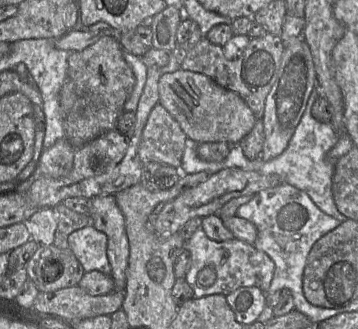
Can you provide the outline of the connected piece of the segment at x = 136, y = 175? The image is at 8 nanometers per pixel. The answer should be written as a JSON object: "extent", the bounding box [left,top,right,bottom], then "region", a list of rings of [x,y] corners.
{"extent":[28,66,161,210],"region":[[[148,66],[147,79],[140,97],[136,121],[128,133],[111,130],[76,149],[71,172],[61,178],[40,177],[28,191],[34,210],[54,208],[69,197],[90,200],[100,195],[115,195],[137,183],[143,182],[144,163],[139,158],[138,148],[142,132],[152,109],[159,103],[158,82],[161,71],[157,66]]]}

